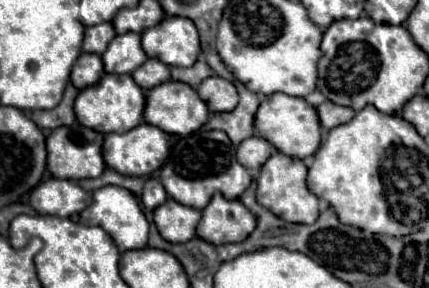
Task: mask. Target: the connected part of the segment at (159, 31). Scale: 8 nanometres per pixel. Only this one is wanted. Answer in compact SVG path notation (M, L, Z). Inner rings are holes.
M165 16L157 26L147 28L141 34L141 46L149 58L157 58L167 66L193 66L201 52L195 24L189 18L181 18L181 16Z

